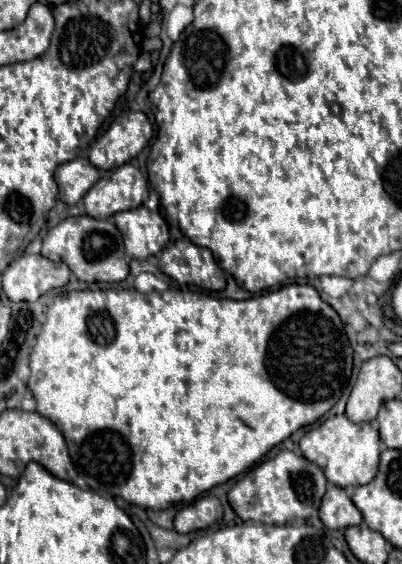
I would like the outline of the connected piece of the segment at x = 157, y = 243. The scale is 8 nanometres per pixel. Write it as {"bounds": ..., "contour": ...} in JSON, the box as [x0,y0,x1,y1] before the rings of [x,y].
{"bounds":[115,206,169,260],"contour":[[[145,206],[117,212],[115,224],[123,234],[123,242],[127,238],[125,252],[129,252],[133,258],[145,260],[149,256],[155,256],[169,242],[167,222],[161,214],[155,214]]]}

